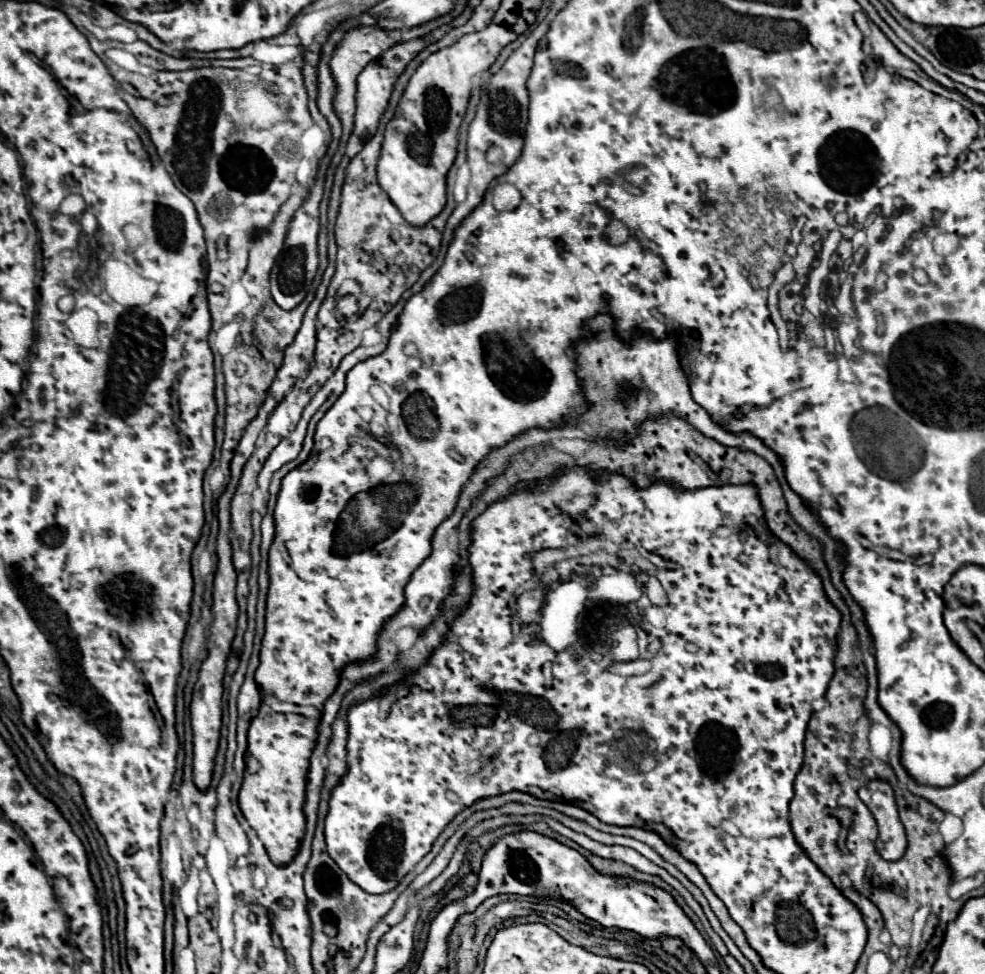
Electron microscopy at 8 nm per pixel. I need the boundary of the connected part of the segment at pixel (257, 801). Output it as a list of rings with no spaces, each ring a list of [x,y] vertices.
[[[263,703],[247,733],[247,751],[253,759],[259,761],[261,769],[255,773],[245,773],[239,791],[241,811],[247,823],[263,841],[271,861],[277,867],[289,865],[293,861],[305,835],[305,777],[309,773],[309,757],[317,743],[317,727],[317,719],[301,715],[281,715]]]

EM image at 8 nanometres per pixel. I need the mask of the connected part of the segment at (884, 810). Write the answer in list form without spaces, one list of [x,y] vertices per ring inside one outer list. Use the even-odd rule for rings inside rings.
[[[869,781],[857,793],[879,823],[879,837],[875,841],[877,853],[889,861],[901,859],[907,849],[907,839],[905,839],[905,829],[897,815],[895,797],[889,783]]]

